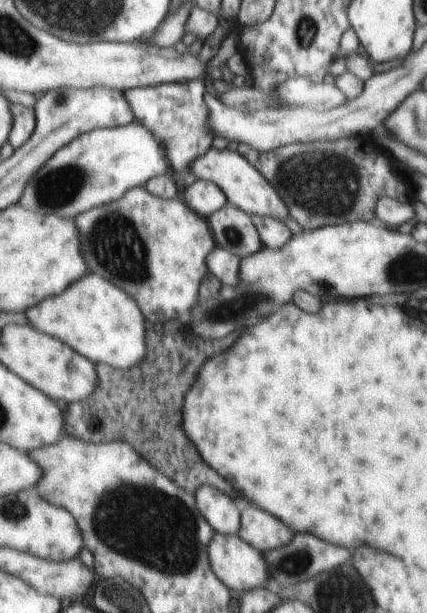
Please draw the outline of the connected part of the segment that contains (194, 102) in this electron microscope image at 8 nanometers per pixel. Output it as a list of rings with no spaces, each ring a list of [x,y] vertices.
[[[203,78],[192,80],[188,84],[162,84],[126,91],[127,99],[134,108],[136,121],[148,123],[148,128],[167,141],[171,167],[176,176],[190,172],[191,163],[212,147],[215,135],[208,125],[211,111],[205,100],[205,92]]]

